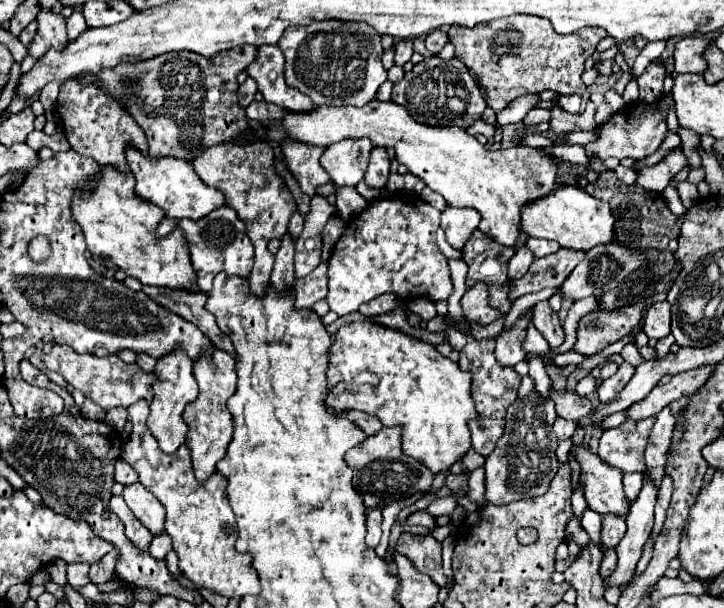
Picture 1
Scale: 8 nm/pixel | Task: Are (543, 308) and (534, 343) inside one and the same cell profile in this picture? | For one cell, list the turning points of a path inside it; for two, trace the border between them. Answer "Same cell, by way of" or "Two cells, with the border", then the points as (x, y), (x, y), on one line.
Two cells, with the border (531, 324), (534, 324), (534, 327), (542, 333), (545, 342), (551, 347), (551, 350)

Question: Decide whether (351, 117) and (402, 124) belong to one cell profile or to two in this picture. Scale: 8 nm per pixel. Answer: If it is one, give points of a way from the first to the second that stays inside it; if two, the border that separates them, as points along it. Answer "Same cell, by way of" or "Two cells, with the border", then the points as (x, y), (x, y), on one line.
Same cell, by way of (376, 119)

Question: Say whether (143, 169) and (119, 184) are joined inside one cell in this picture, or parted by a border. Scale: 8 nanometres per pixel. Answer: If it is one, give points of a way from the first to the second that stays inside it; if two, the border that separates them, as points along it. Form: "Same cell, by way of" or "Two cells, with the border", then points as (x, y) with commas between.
Two cells, with the border (130, 172), (133, 173), (136, 180), (136, 193), (146, 201), (157, 205), (157, 208), (163, 209), (166, 212), (166, 218)

